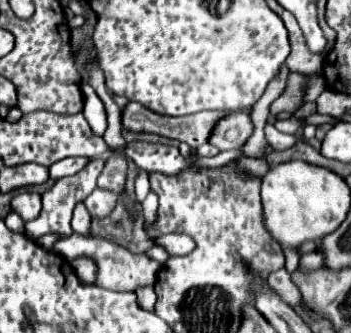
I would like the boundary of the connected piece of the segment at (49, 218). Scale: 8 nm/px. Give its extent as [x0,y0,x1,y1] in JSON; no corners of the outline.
[25,158,104,239]

